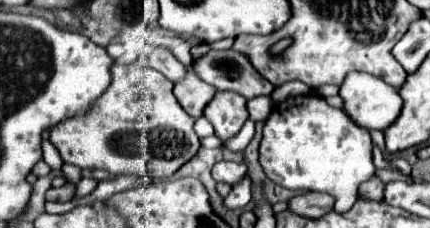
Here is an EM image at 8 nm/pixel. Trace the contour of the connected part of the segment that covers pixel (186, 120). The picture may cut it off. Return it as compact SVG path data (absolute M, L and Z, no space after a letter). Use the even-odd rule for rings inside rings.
M138 62L112 66L112 82L108 90L80 116L66 118L50 130L50 142L58 148L64 162L78 168L102 168L116 176L136 174L140 178L170 178L178 168L192 160L200 150L200 138L194 132L196 118L182 110L172 94L172 82L152 68L142 68Z

